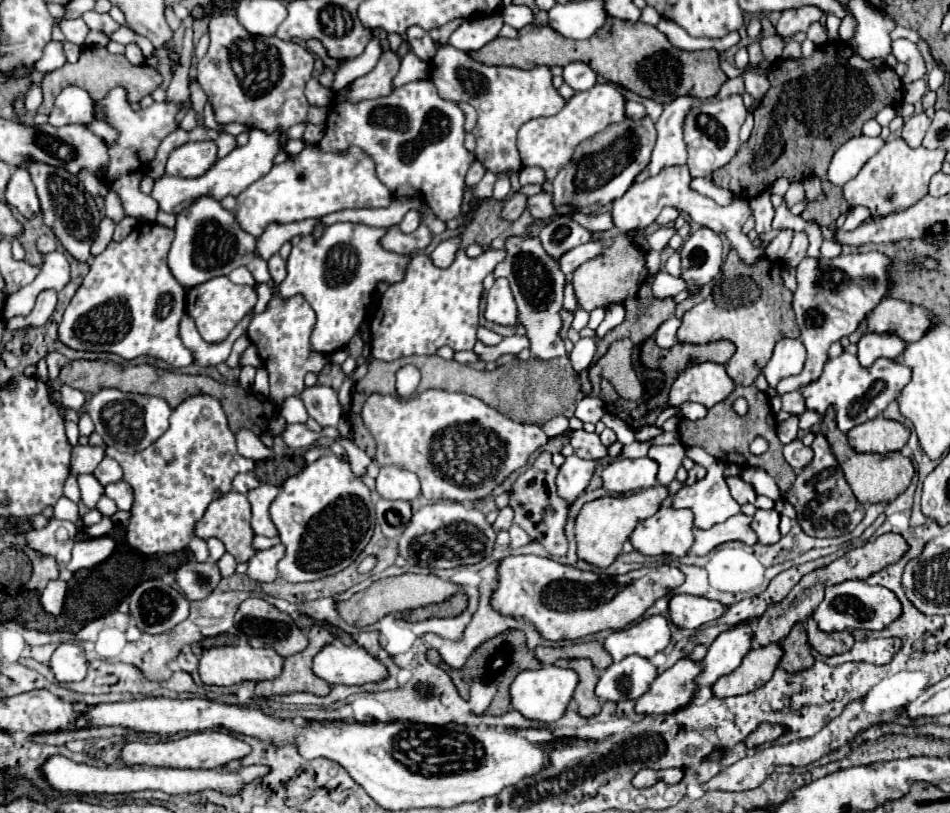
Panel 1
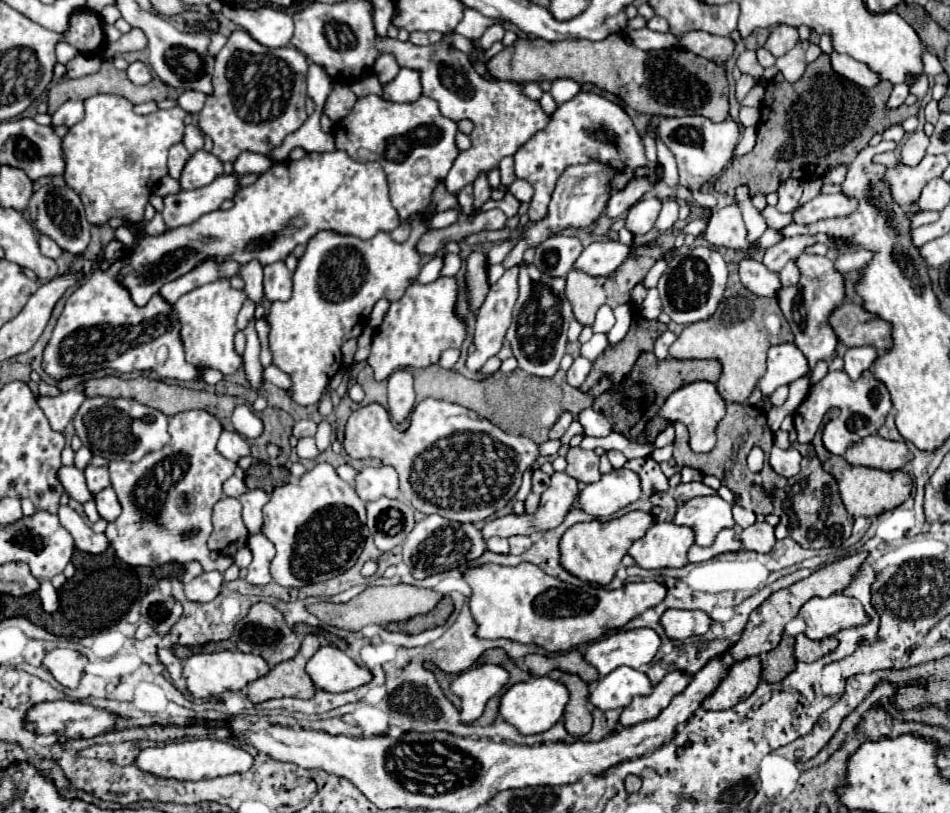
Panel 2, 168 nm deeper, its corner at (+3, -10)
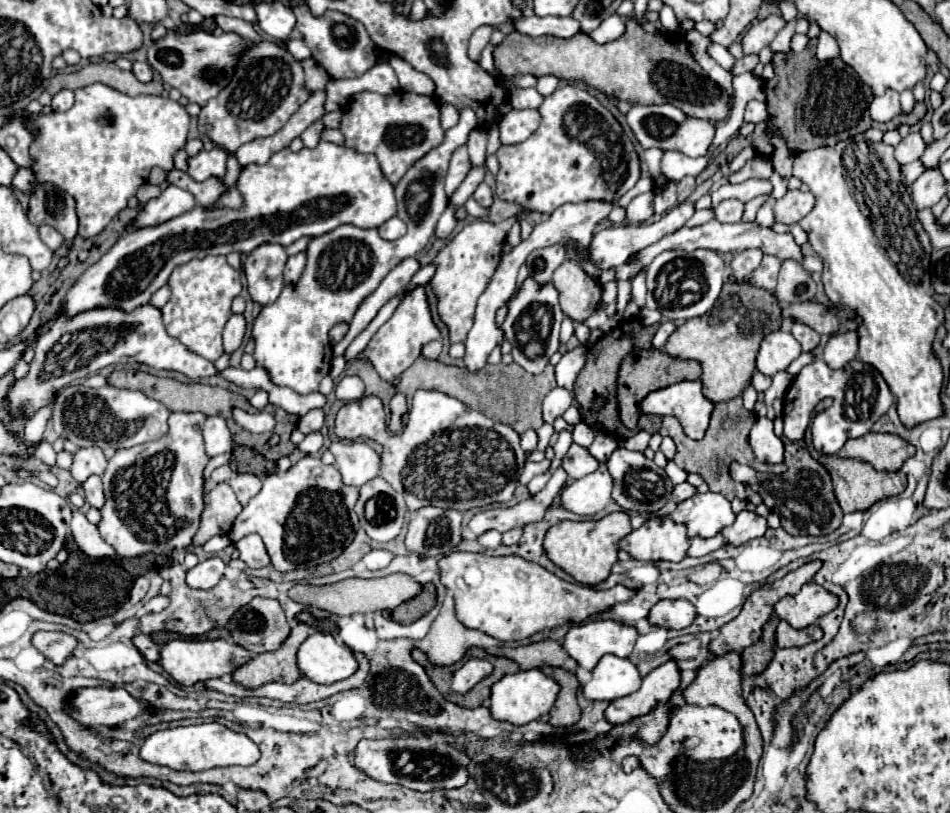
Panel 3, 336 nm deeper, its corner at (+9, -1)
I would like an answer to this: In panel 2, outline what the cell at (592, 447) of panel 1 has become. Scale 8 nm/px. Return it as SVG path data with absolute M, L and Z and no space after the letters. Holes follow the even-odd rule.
M571 447L567 453L567 473L583 483L595 483L601 479L599 457L595 451L585 451L581 447Z

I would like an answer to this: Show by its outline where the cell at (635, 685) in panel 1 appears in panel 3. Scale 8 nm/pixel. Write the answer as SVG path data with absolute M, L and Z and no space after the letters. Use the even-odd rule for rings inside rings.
M605 654L591 672L591 680L583 686L587 700L617 700L633 694L641 686L637 666L629 658Z

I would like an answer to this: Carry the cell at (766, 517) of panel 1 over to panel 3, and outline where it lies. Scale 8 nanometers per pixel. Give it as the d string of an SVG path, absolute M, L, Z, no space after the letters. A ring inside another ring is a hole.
M743 510L737 514L737 520L721 532L721 536L725 538L727 544L741 546L753 538L761 538L765 534L765 530L767 530L767 520L763 516Z

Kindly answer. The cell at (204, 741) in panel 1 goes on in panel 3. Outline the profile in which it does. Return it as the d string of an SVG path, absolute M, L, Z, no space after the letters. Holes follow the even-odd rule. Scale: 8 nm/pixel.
M195 724L195 726L179 726L167 728L151 734L141 746L141 758L149 764L161 764L173 770L191 770L201 772L217 766L249 766L259 760L257 744L243 732L235 732L223 724Z

